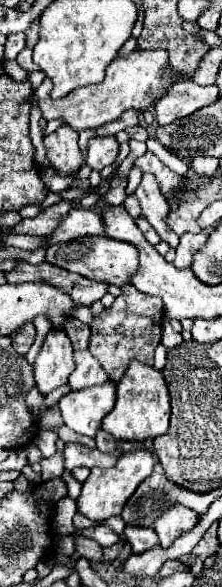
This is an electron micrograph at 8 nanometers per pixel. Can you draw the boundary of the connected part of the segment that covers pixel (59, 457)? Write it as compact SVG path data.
M58 439L56 442L56 446L57 451L54 455L48 458L43 458L40 461L40 465L42 468L41 479L43 482L51 480L54 477L61 477L62 474L66 471L63 456L63 441L61 441L61 439Z

